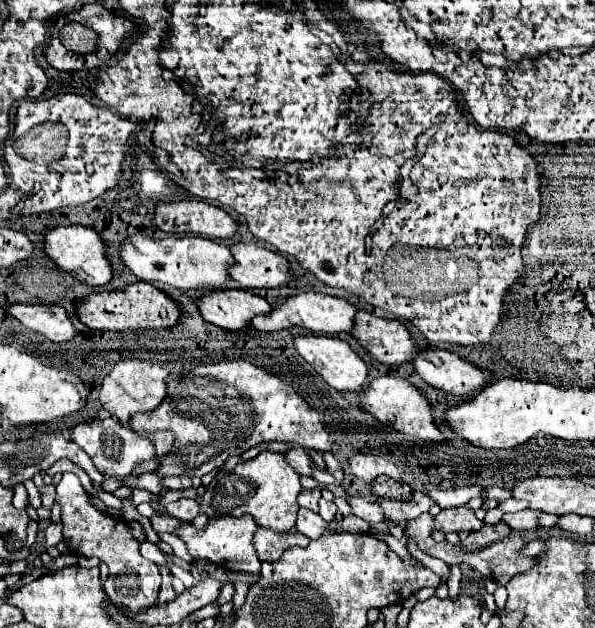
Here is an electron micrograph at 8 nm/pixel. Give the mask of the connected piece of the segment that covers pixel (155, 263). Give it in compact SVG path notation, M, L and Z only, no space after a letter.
M134 235L124 241L122 247L122 261L128 265L128 269L146 283L160 281L170 287L178 289L222 289L226 281L230 279L230 267L236 263L230 249L224 245L214 243L212 239L204 237L164 237L164 239L152 239L148 235Z

